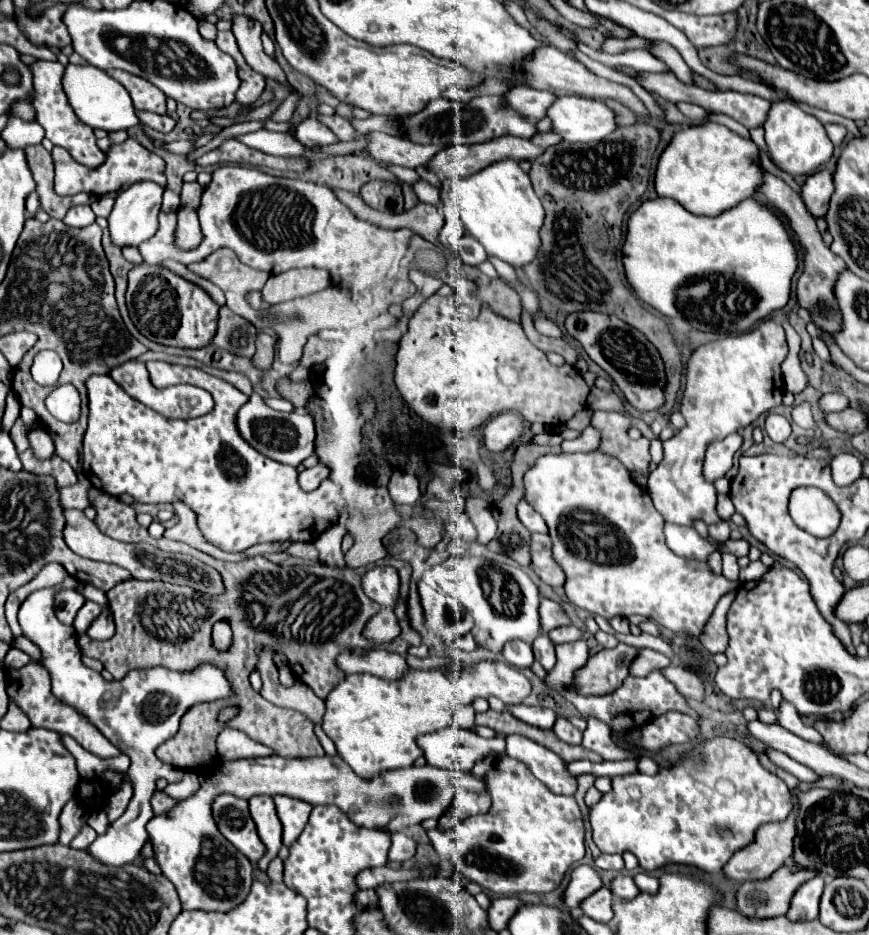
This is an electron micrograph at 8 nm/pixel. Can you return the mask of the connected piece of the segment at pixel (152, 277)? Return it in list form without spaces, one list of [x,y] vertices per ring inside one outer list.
[[[134,266],[128,272],[126,304],[136,328],[152,342],[174,348],[204,348],[216,334],[220,306],[196,284],[172,274],[160,266]]]

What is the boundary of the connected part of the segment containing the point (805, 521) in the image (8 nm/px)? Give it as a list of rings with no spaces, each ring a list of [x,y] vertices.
[[[796,488],[790,496],[790,516],[806,532],[826,538],[836,532],[840,524],[840,510],[836,502],[820,488]]]

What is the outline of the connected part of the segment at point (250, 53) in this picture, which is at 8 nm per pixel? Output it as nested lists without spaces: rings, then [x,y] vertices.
[[[236,16],[232,20],[232,32],[238,40],[238,46],[240,46],[240,52],[244,54],[248,66],[256,72],[260,72],[266,80],[274,80],[282,86],[290,86],[284,70],[280,68],[280,64],[266,56],[264,50],[262,50],[262,26],[256,22],[256,20],[250,20],[246,16]]]

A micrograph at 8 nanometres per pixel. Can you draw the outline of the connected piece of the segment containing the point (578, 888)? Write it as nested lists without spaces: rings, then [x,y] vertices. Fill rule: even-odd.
[[[576,866],[570,874],[570,884],[562,894],[562,902],[566,908],[576,908],[584,898],[594,894],[598,888],[602,888],[602,880],[594,872],[594,868]]]

